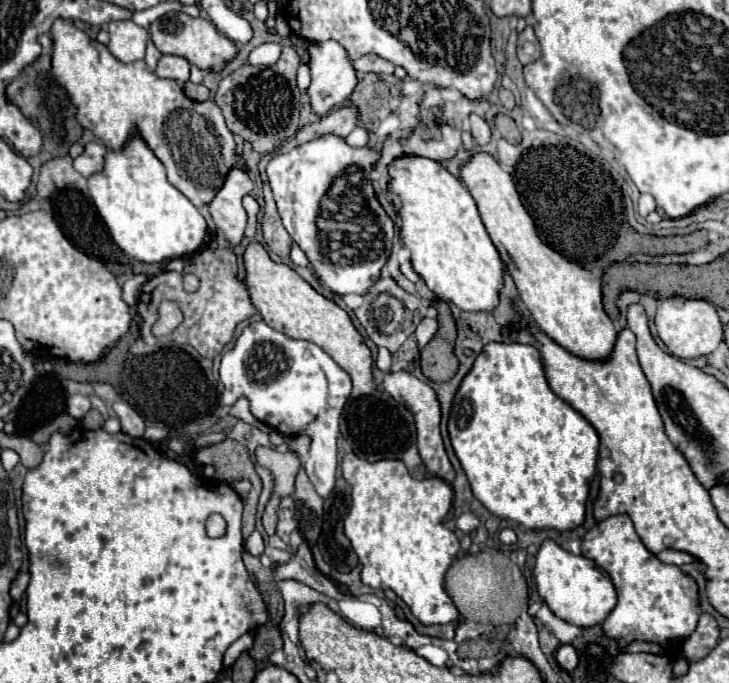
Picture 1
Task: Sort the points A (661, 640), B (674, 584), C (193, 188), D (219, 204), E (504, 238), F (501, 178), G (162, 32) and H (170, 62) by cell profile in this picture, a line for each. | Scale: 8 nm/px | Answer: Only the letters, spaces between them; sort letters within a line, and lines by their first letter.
A B
C
D
E F
G
H

